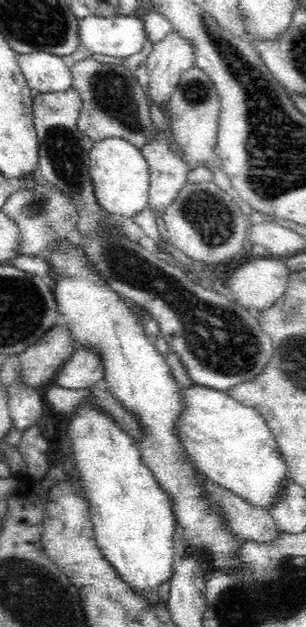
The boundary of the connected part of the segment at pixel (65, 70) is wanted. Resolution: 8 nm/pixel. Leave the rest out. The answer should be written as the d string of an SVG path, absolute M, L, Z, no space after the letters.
M33 51L18 55L17 64L31 90L48 94L72 87L71 69L63 63L62 56L47 51Z

